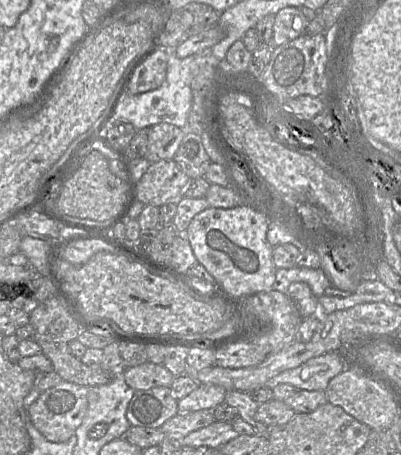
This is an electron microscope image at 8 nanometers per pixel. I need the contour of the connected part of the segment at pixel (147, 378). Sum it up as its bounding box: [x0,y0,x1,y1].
[123,361,174,390]

